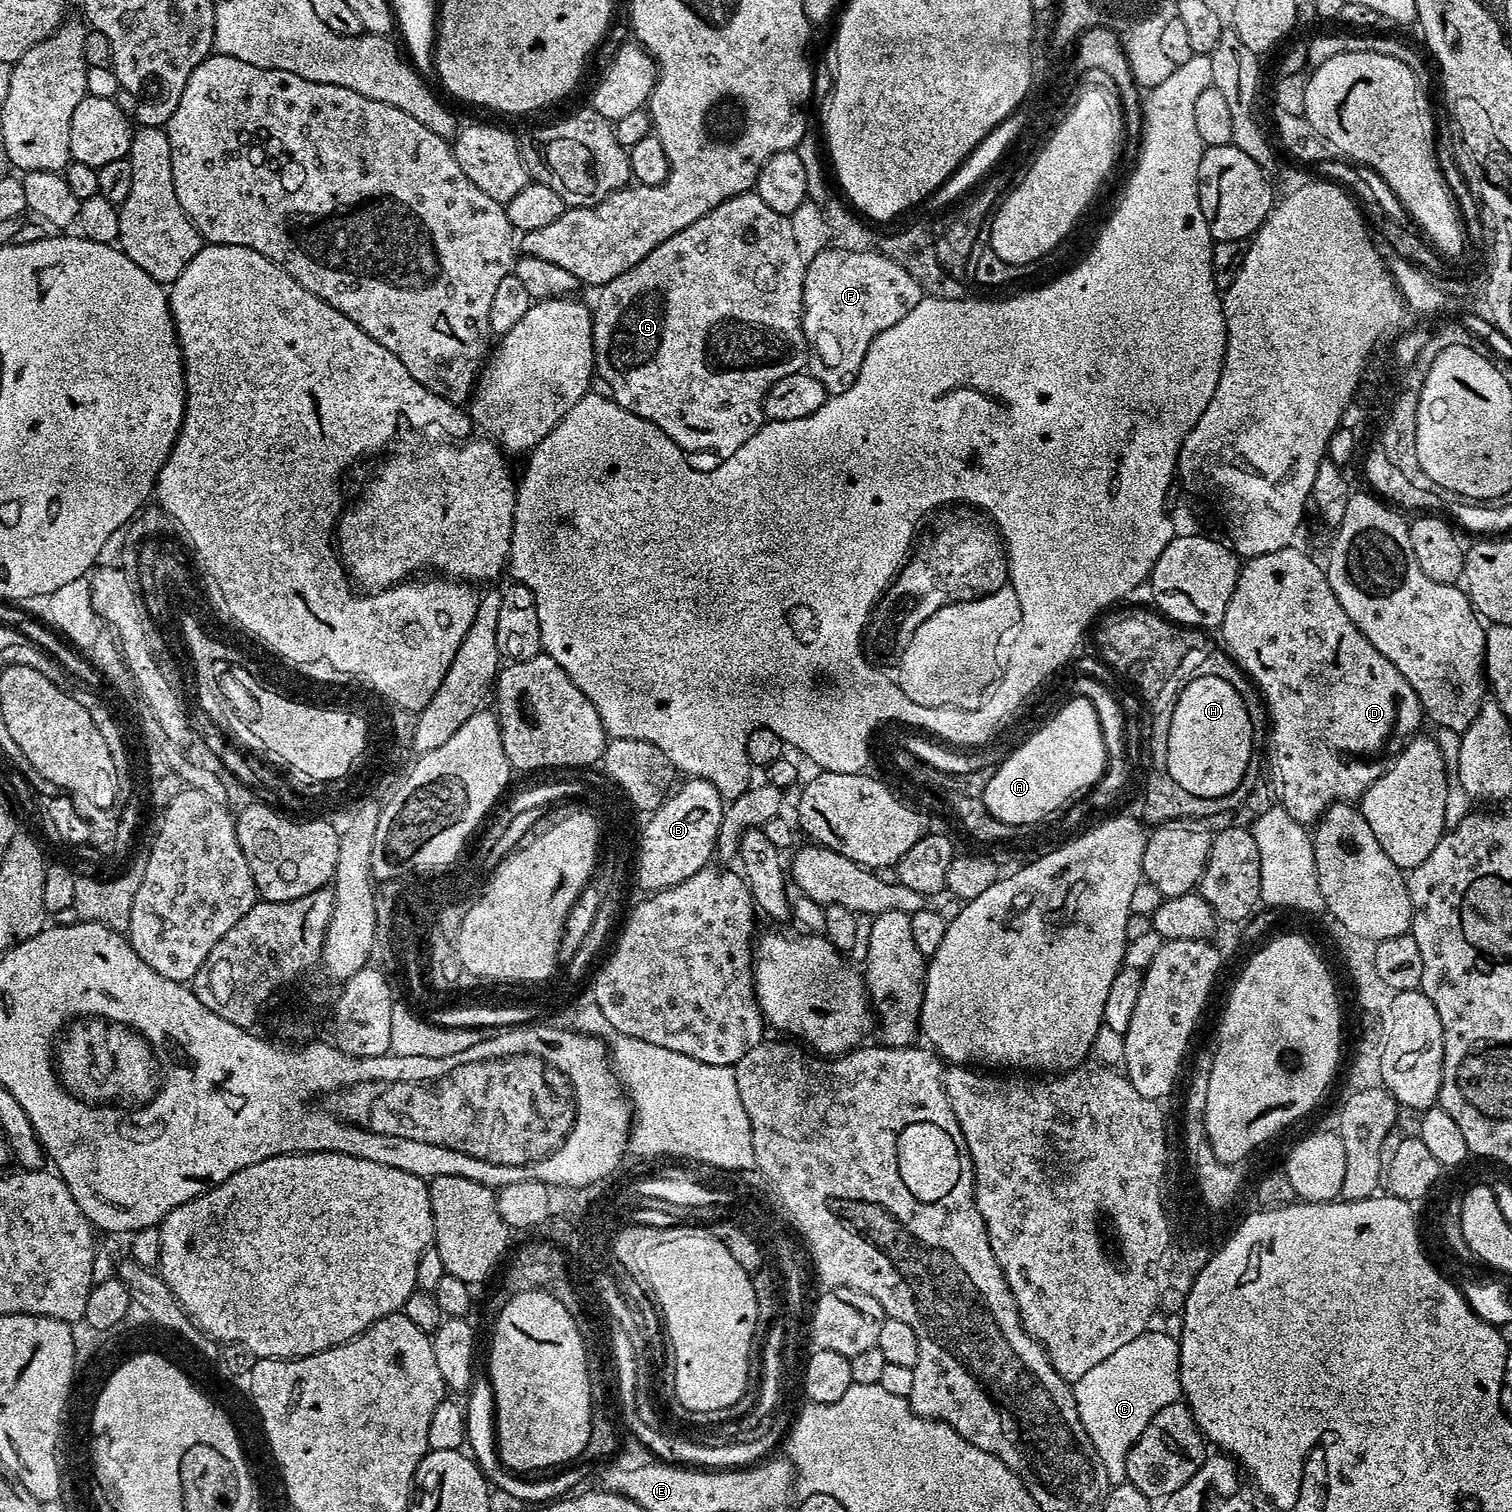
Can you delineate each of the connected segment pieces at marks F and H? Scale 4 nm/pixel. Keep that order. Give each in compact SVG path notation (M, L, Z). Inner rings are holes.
M826 247L807 261L804 270L804 337L814 360L816 356L814 374L832 394L856 381L870 342L894 322L902 322L926 295L899 262L879 250L874 276L852 276L844 272L846 268L838 268L838 260L840 256L828 254Z
M1196 676L1180 690L1176 697L1176 715L1168 727L1168 754L1166 772L1182 790L1202 798L1214 798L1233 791L1246 770L1247 762L1254 756L1250 718L1246 706L1229 682L1214 676Z

